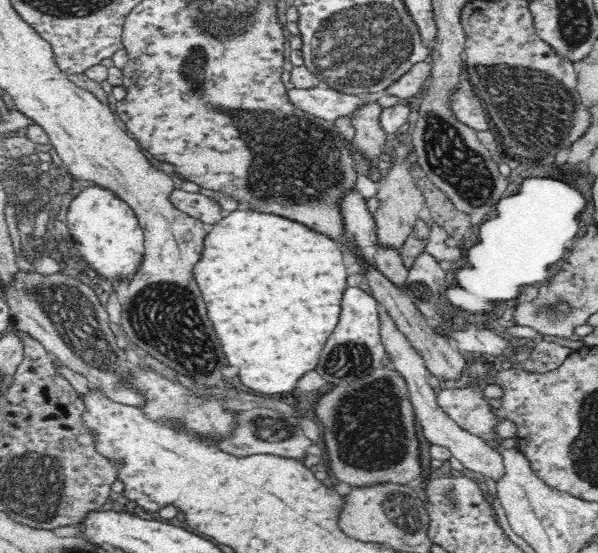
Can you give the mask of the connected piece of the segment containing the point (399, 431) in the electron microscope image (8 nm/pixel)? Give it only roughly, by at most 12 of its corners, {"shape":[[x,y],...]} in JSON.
{"shape":[[371,370],[316,409],[331,475],[352,488],[419,479],[397,371]]}

